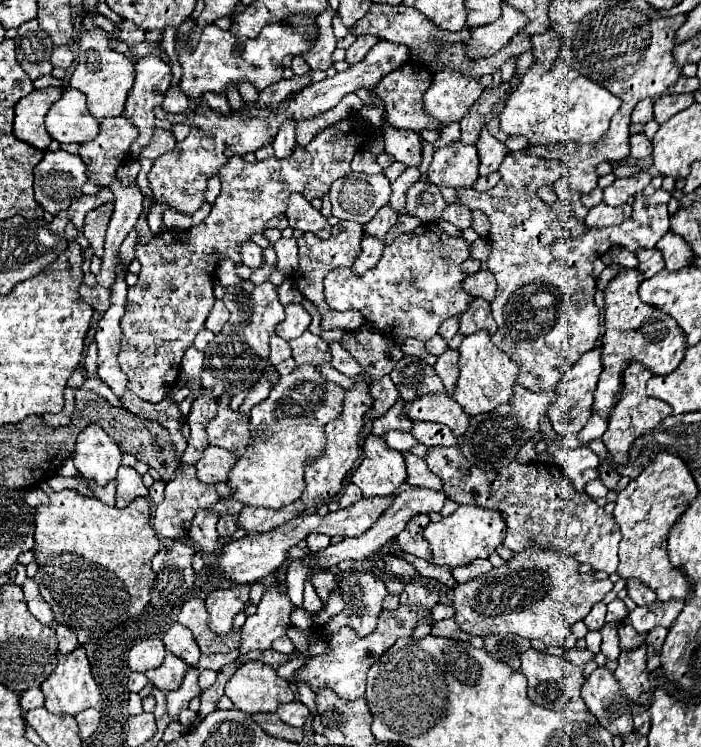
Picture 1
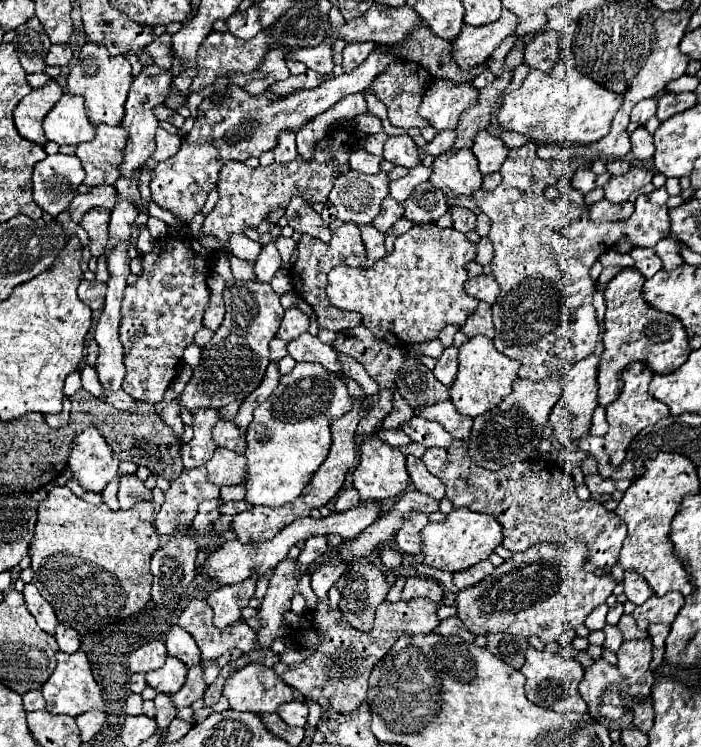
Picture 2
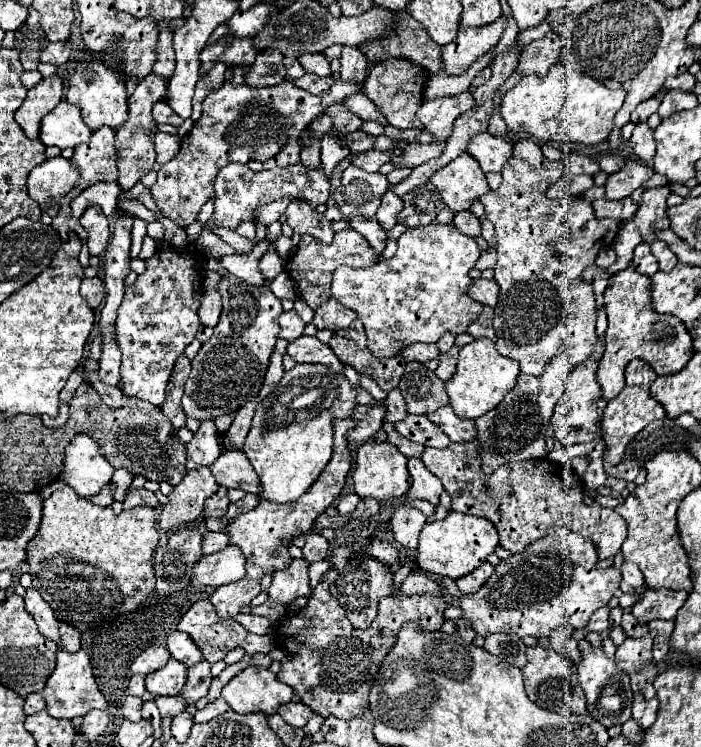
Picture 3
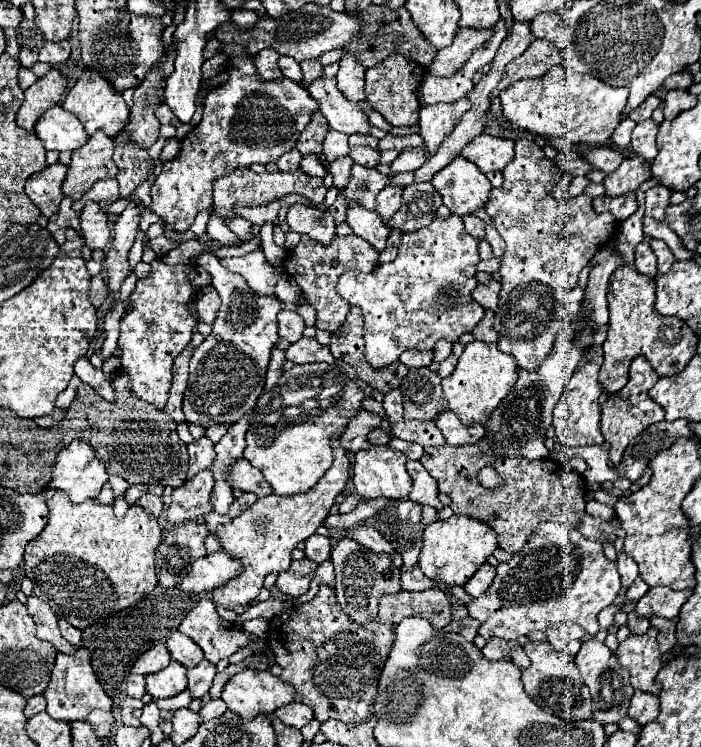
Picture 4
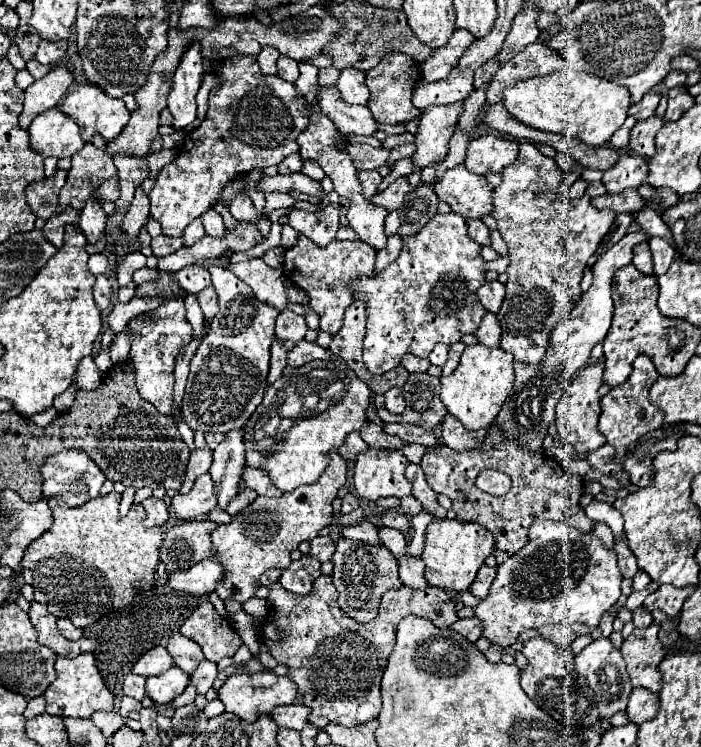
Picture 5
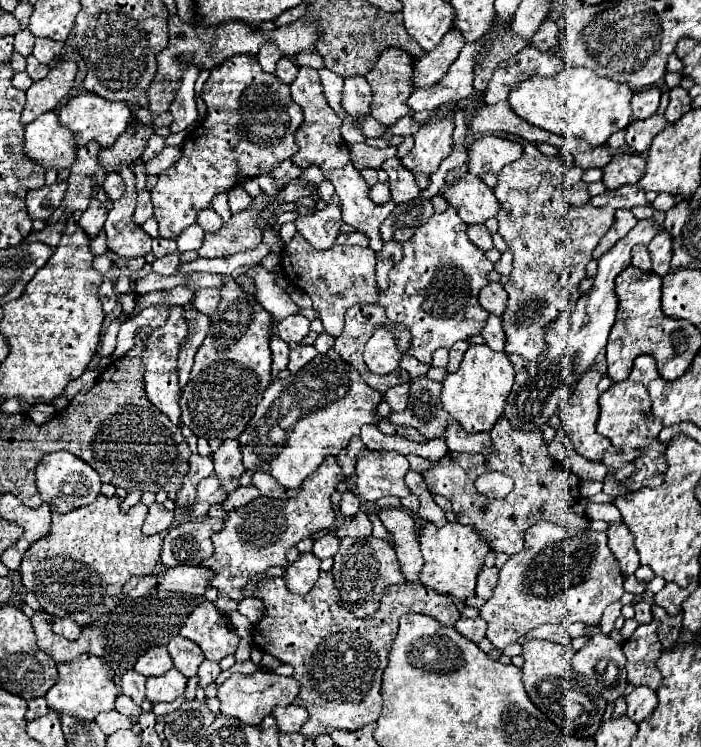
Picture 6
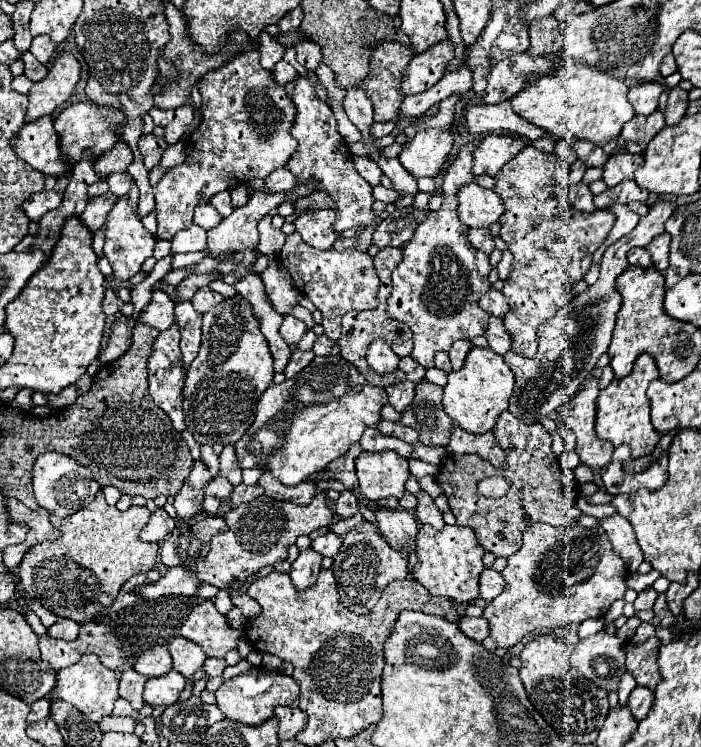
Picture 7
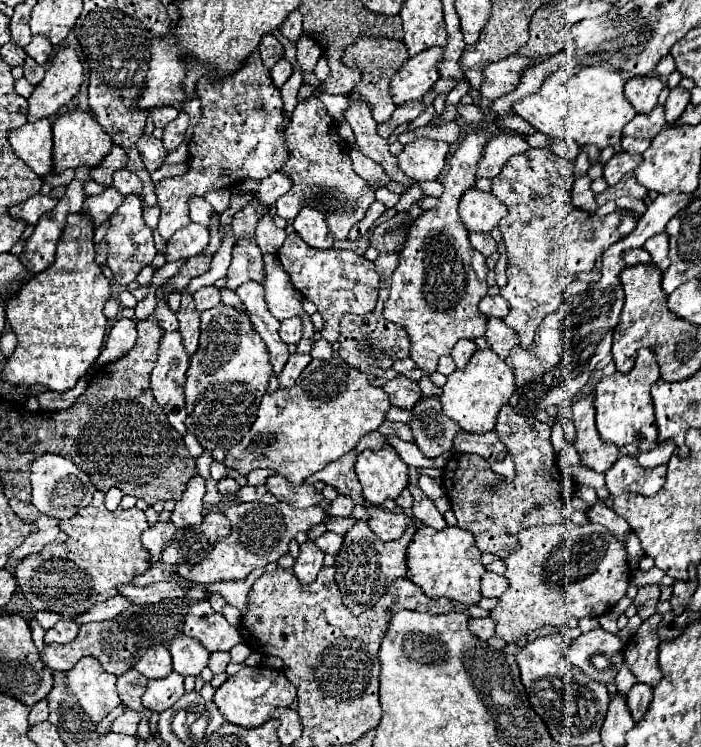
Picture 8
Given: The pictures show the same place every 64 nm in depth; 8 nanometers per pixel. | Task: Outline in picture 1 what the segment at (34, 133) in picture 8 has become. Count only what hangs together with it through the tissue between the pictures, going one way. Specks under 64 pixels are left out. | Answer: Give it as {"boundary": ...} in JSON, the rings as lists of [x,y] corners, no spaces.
{"boundary":[[[66,88],[62,98],[48,110],[46,128],[58,142],[84,144],[100,132],[100,122],[86,108],[86,96],[80,90]]]}

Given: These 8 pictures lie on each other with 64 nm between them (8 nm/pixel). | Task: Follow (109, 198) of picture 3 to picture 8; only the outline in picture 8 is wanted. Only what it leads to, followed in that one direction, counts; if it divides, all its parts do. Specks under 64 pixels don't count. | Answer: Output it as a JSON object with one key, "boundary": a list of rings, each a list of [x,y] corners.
{"boundary":[[[122,168],[118,170],[114,176],[112,176],[112,186],[120,192],[120,194],[138,194],[140,196],[140,180],[134,172],[130,172],[128,168]]]}

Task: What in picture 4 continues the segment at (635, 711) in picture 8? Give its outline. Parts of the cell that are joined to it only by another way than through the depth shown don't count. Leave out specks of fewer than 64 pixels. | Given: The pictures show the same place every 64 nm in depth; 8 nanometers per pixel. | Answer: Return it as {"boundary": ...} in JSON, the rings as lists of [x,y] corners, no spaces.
{"boundary":[[[634,692],[632,700],[630,700],[630,710],[628,716],[634,718],[640,726],[652,722],[660,712],[660,700],[648,692]]]}

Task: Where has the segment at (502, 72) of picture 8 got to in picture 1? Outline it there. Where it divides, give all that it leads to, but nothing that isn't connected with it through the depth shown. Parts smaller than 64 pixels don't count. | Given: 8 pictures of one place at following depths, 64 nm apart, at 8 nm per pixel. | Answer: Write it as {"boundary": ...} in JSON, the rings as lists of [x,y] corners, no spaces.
{"boundary":[[[550,28],[544,34],[532,36],[532,50],[534,50],[536,62],[542,64],[544,68],[550,68],[560,50],[560,34]]]}

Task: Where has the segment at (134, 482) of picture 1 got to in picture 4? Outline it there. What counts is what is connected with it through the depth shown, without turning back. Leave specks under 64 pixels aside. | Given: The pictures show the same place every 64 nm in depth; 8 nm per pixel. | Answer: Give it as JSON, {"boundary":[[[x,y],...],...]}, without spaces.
{"boundary":[[[146,492],[146,494],[142,494],[140,498],[138,498],[138,502],[136,502],[138,506],[142,506],[144,510],[148,510],[150,514],[154,514],[154,516],[160,516],[162,514],[162,510],[164,510],[164,504],[162,504],[162,500],[160,500],[160,496],[154,496],[154,494],[150,494],[150,492]]]}

